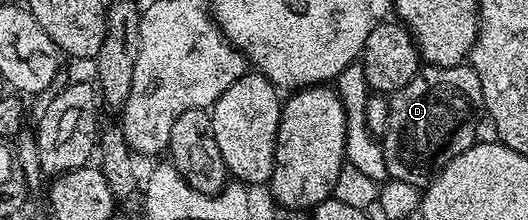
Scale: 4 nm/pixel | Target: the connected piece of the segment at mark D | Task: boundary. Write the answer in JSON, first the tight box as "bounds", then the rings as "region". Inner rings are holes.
{"bounds":[381,63,483,189],"region":[[[466,63],[452,68],[424,67],[404,88],[390,97],[387,105],[387,125],[381,130],[381,143],[385,154],[385,166],[392,180],[411,183],[417,189],[424,189],[435,175],[457,154],[469,150],[476,143],[475,115],[483,108],[481,78]]]}

